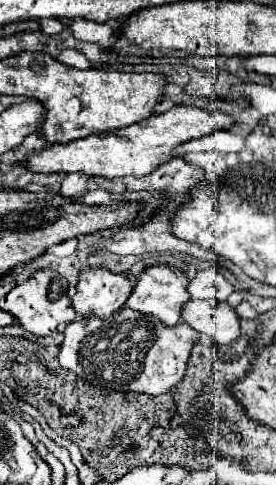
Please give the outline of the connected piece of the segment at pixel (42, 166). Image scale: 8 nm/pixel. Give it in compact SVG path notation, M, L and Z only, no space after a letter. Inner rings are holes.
M177 105L171 111L153 115L141 123L133 123L131 127L107 131L99 135L89 135L85 139L77 139L65 145L51 145L37 155L27 157L27 167L31 171L81 171L87 175L101 177L123 177L123 175L147 175L159 165L173 159L173 149L181 147L185 141L205 137L217 129L229 129L233 125L233 117L219 111L207 111L199 107Z

